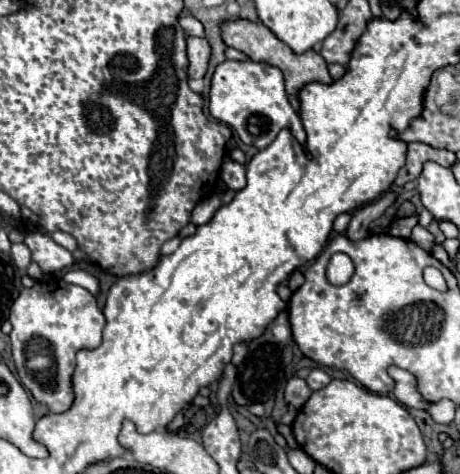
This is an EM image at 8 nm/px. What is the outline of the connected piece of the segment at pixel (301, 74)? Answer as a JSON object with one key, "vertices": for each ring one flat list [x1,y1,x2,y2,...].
{"vertices":[[239,19,239,21,231,21,231,23,225,23,221,27,223,31,223,41,229,45,229,47,235,47,243,53,249,55,251,61,265,61,273,67,279,67,285,75,285,85,287,85,287,93,293,95,293,97,299,97,301,89,309,83,325,83,325,85,331,85,333,83,333,77,329,75,327,71,327,63,325,59,317,53,317,51,307,51,303,55,297,55,293,53,283,41,279,41,261,21,253,23,253,21,245,21,245,19]]}

